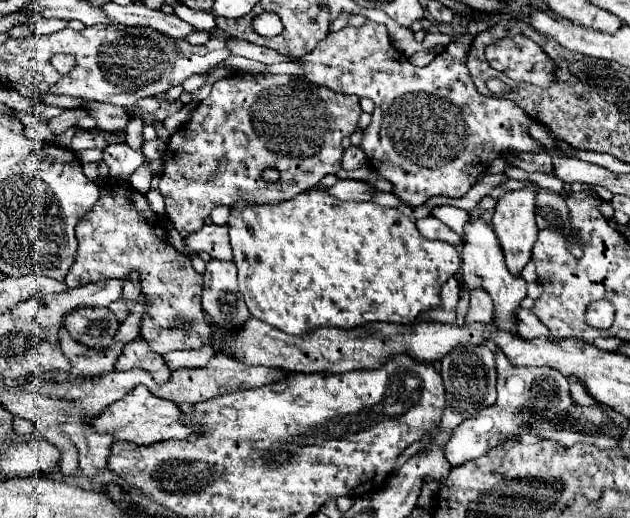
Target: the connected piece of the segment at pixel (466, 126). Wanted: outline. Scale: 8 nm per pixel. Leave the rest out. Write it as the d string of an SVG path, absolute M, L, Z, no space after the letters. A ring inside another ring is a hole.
M368 21L362 27L344 27L336 33L328 33L312 53L298 63L304 75L318 85L326 85L338 93L354 93L358 97L368 97L374 101L376 109L372 121L362 133L362 149L368 157L370 167L374 167L386 181L392 183L394 195L408 207L418 207L434 195L444 197L464 197L474 183L486 173L490 163L498 157L512 153L536 153L536 141L528 135L528 125L532 119L512 101L486 97L476 91L472 77L466 67L468 49L472 35L458 35L444 53L438 53L434 61L426 67L414 67L406 55L398 53L390 43L386 25Z

